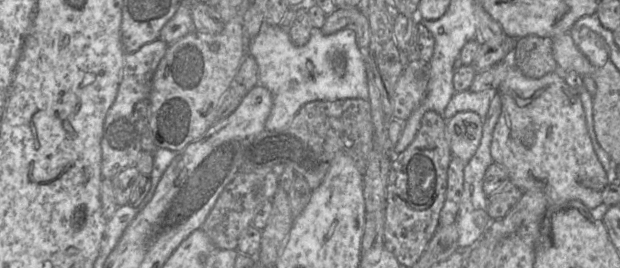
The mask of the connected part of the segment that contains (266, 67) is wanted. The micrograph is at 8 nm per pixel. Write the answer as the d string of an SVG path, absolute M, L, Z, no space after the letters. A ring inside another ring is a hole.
M266 25L248 42L247 52L257 61L259 84L269 89L273 95L273 107L265 123L267 130L286 127L299 109L311 101L369 98L366 66L352 28L344 28L329 35L323 34L321 30L313 30L305 45L296 46L286 29ZM336 54L344 55L346 59L343 74L338 74L334 69Z

